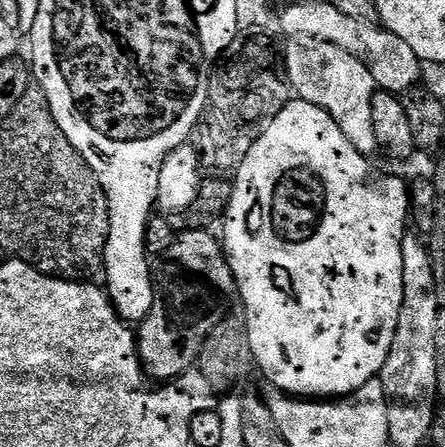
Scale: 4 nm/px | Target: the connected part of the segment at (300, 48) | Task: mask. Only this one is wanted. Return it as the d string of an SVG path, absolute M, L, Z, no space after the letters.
M320 40L291 42L281 52L284 68L287 69L287 82L298 99L313 106L321 106L341 126L341 134L353 142L355 149L368 158L380 151L377 134L373 134L373 98L377 85L373 74L353 54L345 54L341 46L333 46Z

